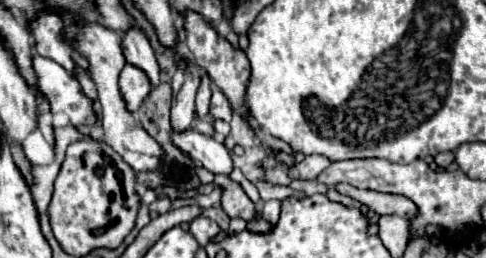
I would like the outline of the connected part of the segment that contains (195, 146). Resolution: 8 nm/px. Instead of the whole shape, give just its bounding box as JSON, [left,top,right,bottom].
[170,130,232,174]

